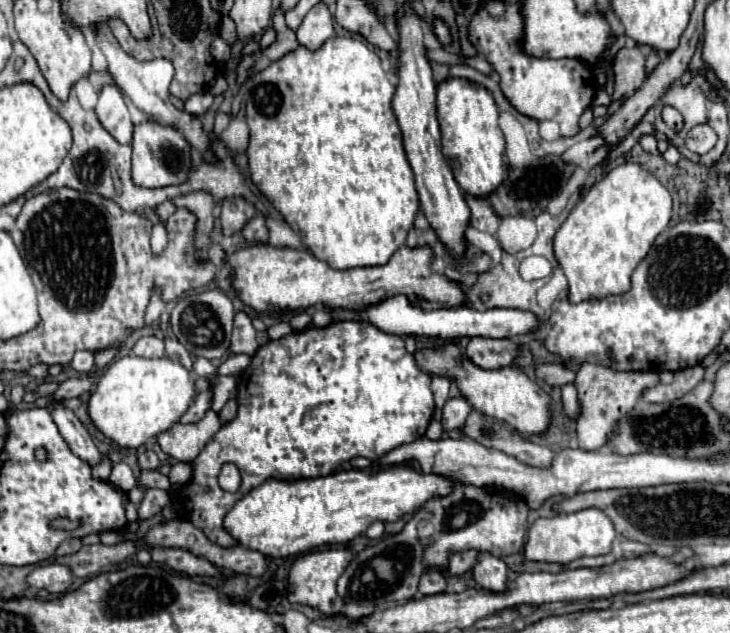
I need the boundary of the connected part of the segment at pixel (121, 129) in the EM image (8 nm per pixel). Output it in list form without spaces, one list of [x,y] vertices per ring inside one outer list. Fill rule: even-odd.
[[[105,85],[99,95],[99,103],[95,107],[97,119],[101,125],[121,144],[129,144],[133,136],[133,123],[129,107],[123,99],[119,87]]]

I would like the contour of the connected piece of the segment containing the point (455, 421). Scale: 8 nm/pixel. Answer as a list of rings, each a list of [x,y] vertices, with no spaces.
[[[463,397],[449,399],[445,403],[445,407],[443,407],[443,419],[441,419],[443,431],[445,433],[451,433],[455,429],[461,429],[463,423],[467,421],[467,415],[469,413],[471,413],[471,405]]]

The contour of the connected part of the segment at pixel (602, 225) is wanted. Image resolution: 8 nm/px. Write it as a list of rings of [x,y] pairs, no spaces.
[[[623,163],[611,169],[601,181],[597,181],[575,205],[565,223],[559,227],[553,239],[555,259],[559,261],[567,281],[569,281],[569,299],[571,303],[581,303],[595,297],[619,295],[631,289],[631,273],[643,261],[651,249],[655,237],[671,221],[671,195],[669,191],[637,163]]]

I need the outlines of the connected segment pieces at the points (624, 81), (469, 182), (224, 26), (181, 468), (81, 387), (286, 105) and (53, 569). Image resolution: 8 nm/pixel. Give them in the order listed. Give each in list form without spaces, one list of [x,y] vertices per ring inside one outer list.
[[[627,45],[627,55],[623,55],[623,67],[615,65],[615,99],[621,99],[623,95],[625,97],[633,95],[635,89],[643,85],[643,81],[645,81],[645,55],[637,45]]]
[[[447,79],[437,85],[437,119],[443,137],[443,155],[455,171],[461,171],[457,185],[475,197],[491,195],[491,191],[507,179],[509,161],[497,117],[497,105],[487,89],[477,87],[467,79]]]
[[[225,17],[223,21],[221,21],[221,31],[219,31],[219,35],[229,43],[229,45],[233,45],[235,43],[235,25],[233,25],[233,21],[229,19],[229,17]]]
[[[175,463],[169,471],[169,481],[171,485],[183,485],[191,479],[191,463]]]
[[[83,377],[83,379],[67,379],[63,381],[57,391],[53,393],[53,401],[61,403],[63,399],[71,399],[71,397],[79,397],[85,391],[91,391],[95,379],[93,377]]]
[[[331,37],[327,39],[317,51],[309,51],[305,47],[299,47],[279,61],[271,63],[265,71],[261,71],[253,81],[253,91],[247,97],[247,125],[251,129],[251,141],[247,147],[249,167],[251,167],[251,181],[257,185],[257,189],[271,201],[275,209],[283,215],[287,225],[299,235],[301,243],[317,257],[327,261],[335,269],[353,269],[353,267],[375,267],[385,265],[389,257],[405,245],[407,233],[413,227],[415,217],[419,215],[419,199],[415,191],[413,171],[409,167],[409,161],[405,157],[403,141],[401,141],[401,129],[397,125],[395,113],[391,109],[391,99],[395,95],[395,85],[389,83],[381,59],[375,51],[361,40],[354,37]]]
[[[47,563],[33,569],[27,583],[37,589],[47,589],[49,593],[65,593],[73,585],[73,575],[67,565]]]

